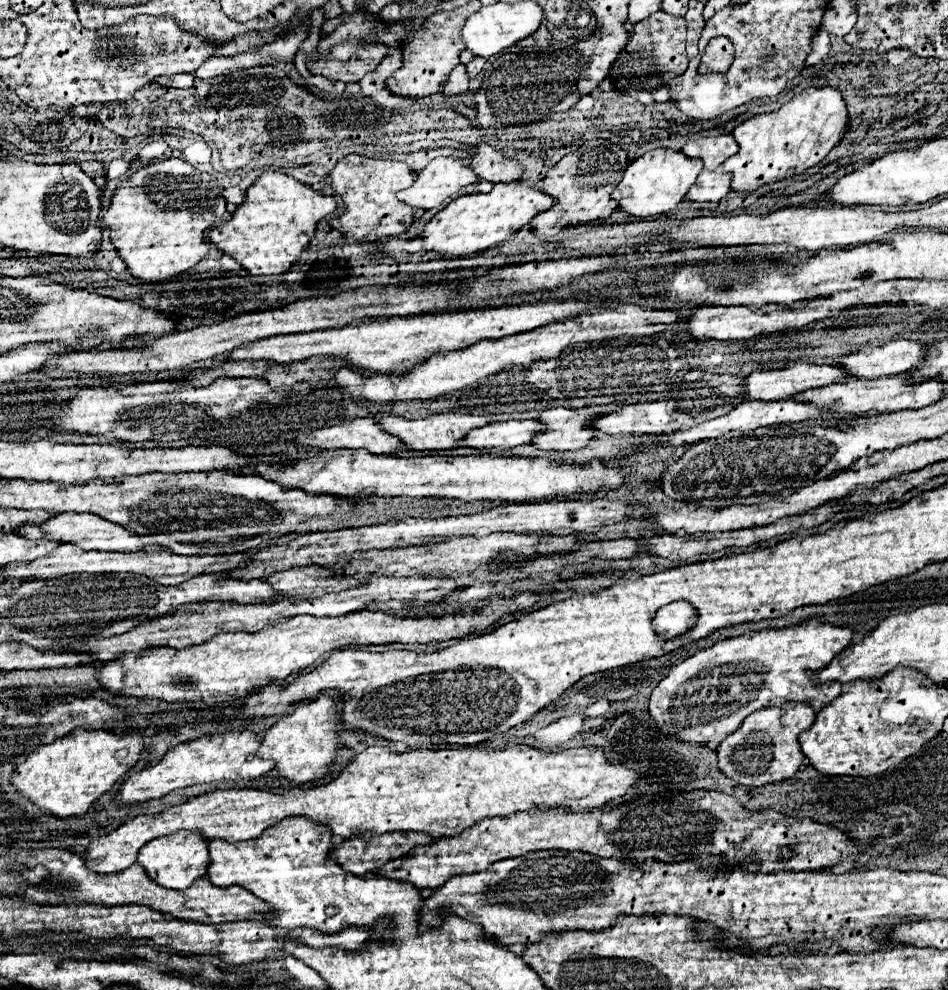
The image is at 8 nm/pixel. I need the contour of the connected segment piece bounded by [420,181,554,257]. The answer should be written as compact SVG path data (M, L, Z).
M524 181L494 185L494 189L486 195L462 195L436 213L430 223L426 223L420 233L420 239L424 241L422 251L436 251L448 257L470 257L506 241L512 233L528 225L540 211L546 211L552 205L554 199L550 195L544 195Z

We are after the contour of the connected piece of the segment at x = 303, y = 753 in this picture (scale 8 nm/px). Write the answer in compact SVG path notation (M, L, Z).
M324 693L314 701L300 703L292 715L282 717L272 729L266 731L264 741L256 751L256 757L276 761L276 769L280 771L280 775L296 783L324 779L330 767L336 763L336 751L340 743L336 723L338 723L338 711L332 695Z

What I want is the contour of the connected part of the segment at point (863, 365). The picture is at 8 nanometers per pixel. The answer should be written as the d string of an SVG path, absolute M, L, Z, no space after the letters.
M900 339L882 347L862 347L858 353L844 355L838 361L838 367L842 367L848 377L876 379L880 375L898 375L910 371L912 367L920 365L924 353L926 345Z

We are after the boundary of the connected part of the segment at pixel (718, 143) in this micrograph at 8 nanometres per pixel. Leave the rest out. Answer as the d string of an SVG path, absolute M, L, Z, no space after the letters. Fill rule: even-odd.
M720 135L720 137L702 137L696 141L688 141L682 147L682 153L690 159L702 159L704 169L714 171L720 167L728 157L732 157L738 151L738 143L732 135Z

